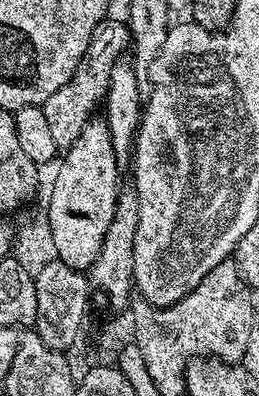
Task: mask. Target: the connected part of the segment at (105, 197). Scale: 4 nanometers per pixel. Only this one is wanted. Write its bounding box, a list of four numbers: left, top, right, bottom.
[46,118,122,270]

